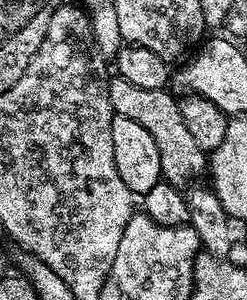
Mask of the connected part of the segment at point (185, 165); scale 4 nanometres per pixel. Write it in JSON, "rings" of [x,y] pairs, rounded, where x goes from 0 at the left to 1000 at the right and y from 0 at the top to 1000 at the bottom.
{"rings":[[[457,253],[437,273],[437,313],[445,357],[466,387],[543,397],[543,410],[591,423],[607,463],[623,463],[623,477],[640,487],[648,583],[660,600],[688,607],[692,617],[745,623],[822,593],[810,590],[822,577],[830,587],[850,550],[846,527],[818,503],[818,490],[802,490],[802,473],[769,453],[753,410],[737,410],[729,337],[696,327],[680,297],[603,303],[603,297],[555,290],[543,277],[510,277],[510,263]]]}

